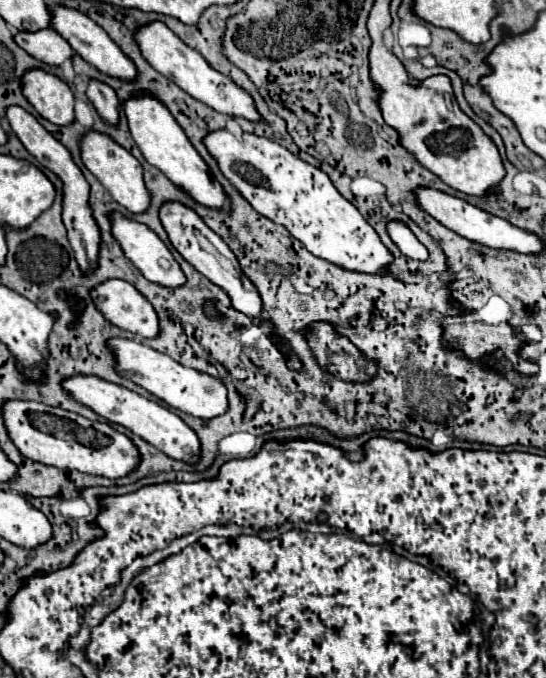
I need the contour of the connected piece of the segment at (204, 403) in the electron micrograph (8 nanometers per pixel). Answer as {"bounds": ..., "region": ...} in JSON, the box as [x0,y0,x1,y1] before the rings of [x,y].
{"bounds":[106,337,226,419],"region":[[[112,337],[106,341],[106,345],[108,345],[108,349],[112,349],[116,373],[134,381],[136,385],[144,387],[148,393],[156,395],[160,401],[180,409],[182,413],[190,413],[190,415],[202,417],[202,419],[210,419],[210,417],[222,415],[226,411],[226,387],[218,379],[198,373],[194,369],[182,367],[168,355],[158,353],[156,349],[152,349],[144,343],[138,343],[134,339]]]}

